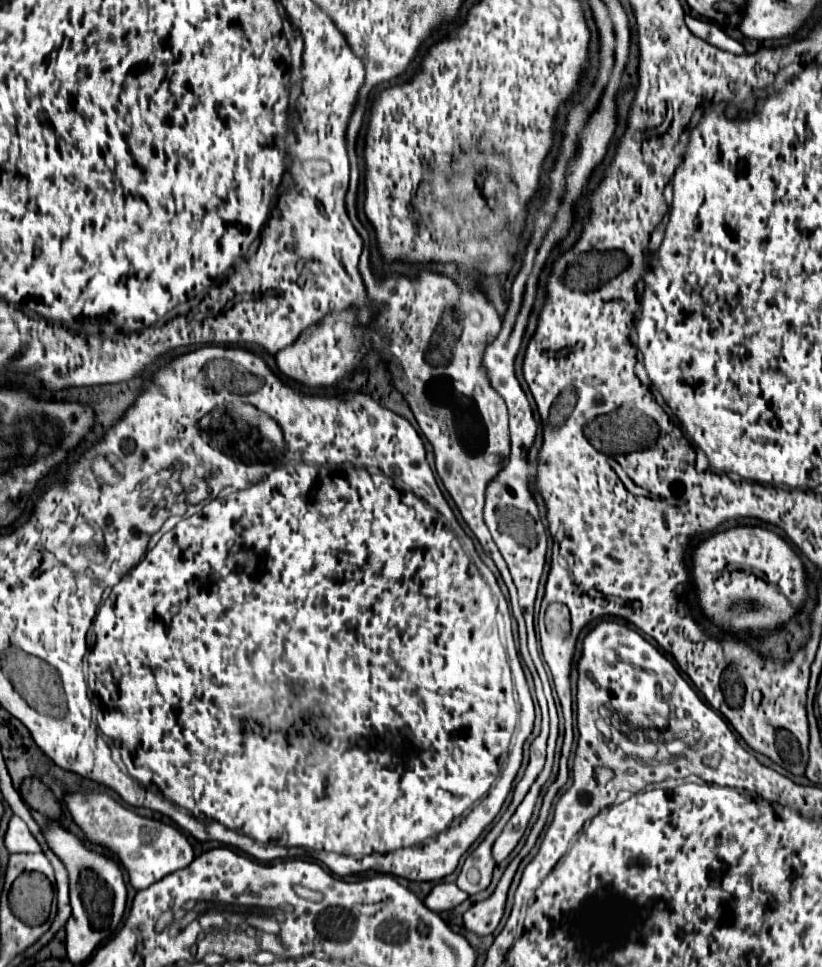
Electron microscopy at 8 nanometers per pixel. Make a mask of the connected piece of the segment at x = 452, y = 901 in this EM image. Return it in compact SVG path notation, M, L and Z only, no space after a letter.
M437 883L433 887L433 891L427 895L425 899L425 905L435 911L435 913L441 913L441 911L449 911L453 907L457 907L459 903L463 903L469 895L465 891L461 891L455 883Z

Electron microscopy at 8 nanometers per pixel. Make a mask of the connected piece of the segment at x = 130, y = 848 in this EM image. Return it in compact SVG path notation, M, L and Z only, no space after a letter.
M75 793L67 795L65 803L73 815L73 821L79 825L83 839L115 855L119 865L127 871L129 883L135 891L147 889L149 885L161 881L165 875L183 869L193 861L193 849L183 833L161 821L157 823L155 819L135 815L105 793Z

